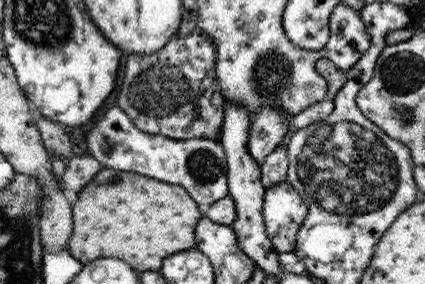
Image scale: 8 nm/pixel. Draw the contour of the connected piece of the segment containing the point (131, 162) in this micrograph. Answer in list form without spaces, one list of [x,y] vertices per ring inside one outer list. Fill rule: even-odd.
[[[118,106],[111,107],[88,130],[87,148],[104,169],[138,172],[154,180],[178,184],[203,208],[229,195],[227,156],[220,141],[192,138],[176,140],[142,132]]]

